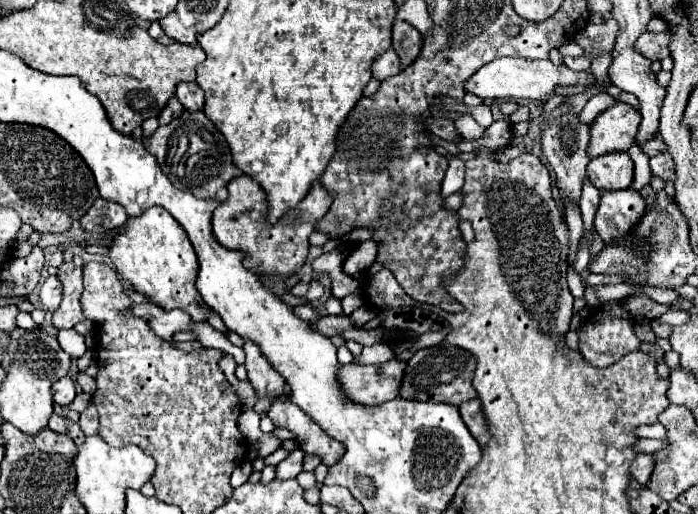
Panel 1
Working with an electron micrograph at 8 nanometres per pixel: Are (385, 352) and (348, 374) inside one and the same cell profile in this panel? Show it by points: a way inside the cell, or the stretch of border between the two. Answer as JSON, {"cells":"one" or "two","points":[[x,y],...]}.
{"cells":"two","points":[[355,361],[357,363],[360,363],[361,365],[377,366],[382,365],[387,361],[390,361],[394,356],[396,356]]}

